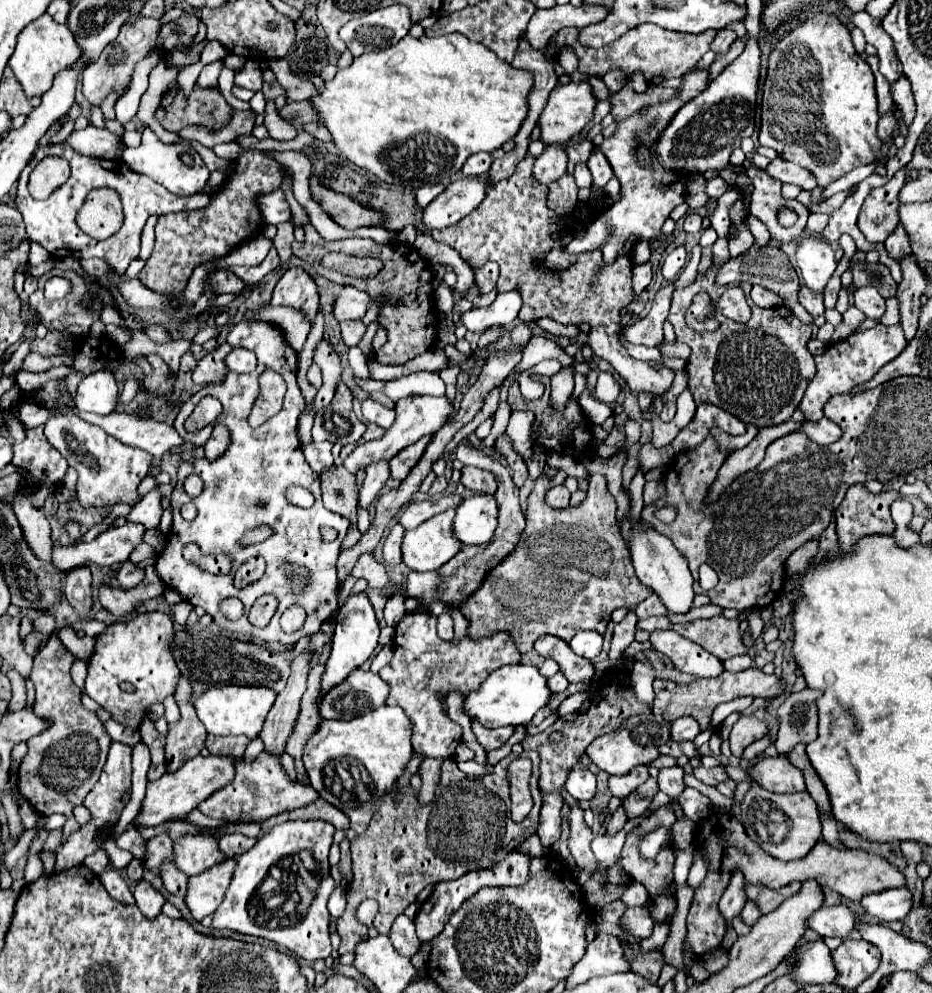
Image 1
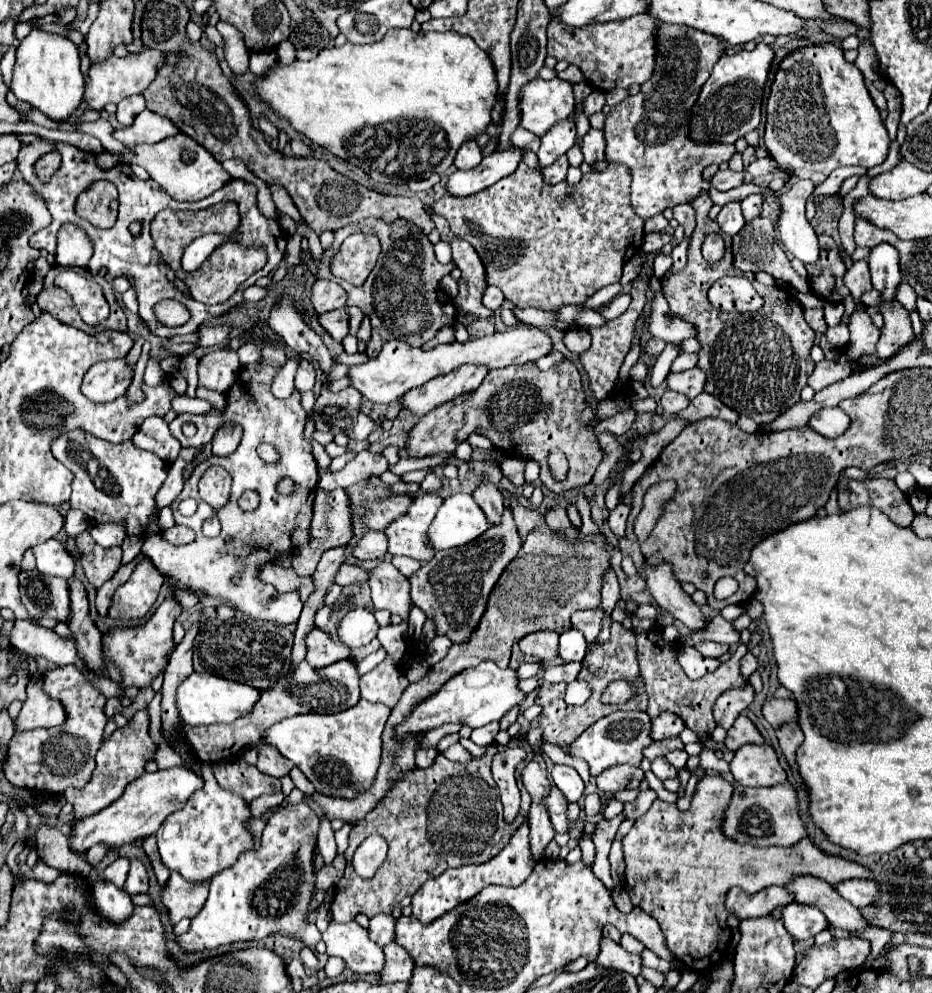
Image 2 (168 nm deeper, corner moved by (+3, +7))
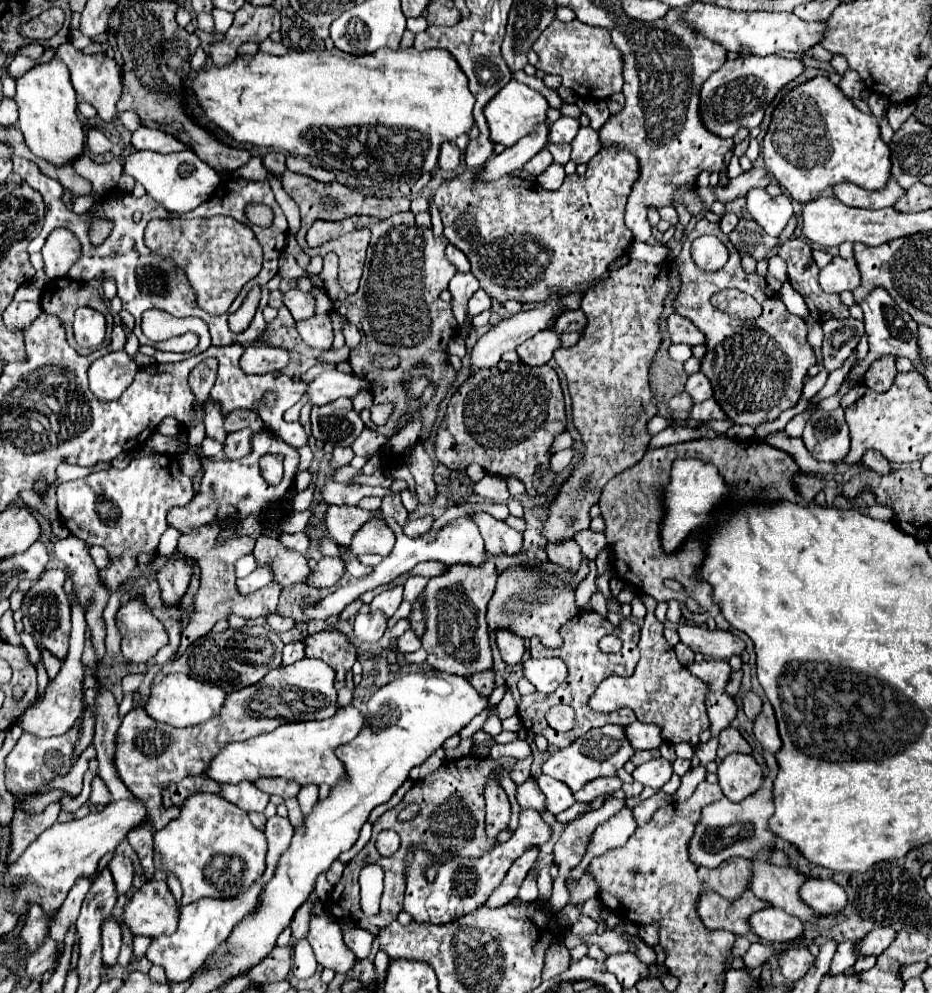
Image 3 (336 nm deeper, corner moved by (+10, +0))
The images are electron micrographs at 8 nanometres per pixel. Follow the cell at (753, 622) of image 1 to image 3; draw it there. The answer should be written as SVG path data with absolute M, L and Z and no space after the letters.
M644 595L642 601L648 609L648 615L642 625L642 637L638 645L642 657L636 665L636 671L630 677L604 679L596 689L596 693L592 695L590 707L592 711L598 713L610 713L620 707L630 707L640 723L658 725L662 729L662 739L666 743L676 745L686 741L696 747L700 743L698 735L710 727L704 709L704 697L708 689L698 677L694 677L684 665L678 663L672 645L668 645L668 641L662 635L662 627L654 627L660 625L654 617L656 601L648 595Z

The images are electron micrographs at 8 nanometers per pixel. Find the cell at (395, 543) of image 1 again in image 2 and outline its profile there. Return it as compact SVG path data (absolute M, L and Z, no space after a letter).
M383 530L367 532L363 540L359 540L359 544L353 548L353 556L357 556L359 560L379 560L385 554L387 554L387 540Z

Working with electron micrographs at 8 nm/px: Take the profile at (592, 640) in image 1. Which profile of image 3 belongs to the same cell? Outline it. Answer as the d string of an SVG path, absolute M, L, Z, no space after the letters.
M554 657L526 659L522 667L524 667L524 677L540 693L552 693L566 679L568 673L562 659L554 659Z

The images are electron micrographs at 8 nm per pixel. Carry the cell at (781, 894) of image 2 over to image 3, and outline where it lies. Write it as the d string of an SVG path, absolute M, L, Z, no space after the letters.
M746 889L742 893L742 897L734 899L734 901L726 901L724 897L720 897L714 891L704 891L698 897L696 911L698 911L698 917L702 919L702 923L710 931L726 929L734 935L746 937L750 933L748 917L766 907L768 907L768 903L754 897L754 893L750 889Z

